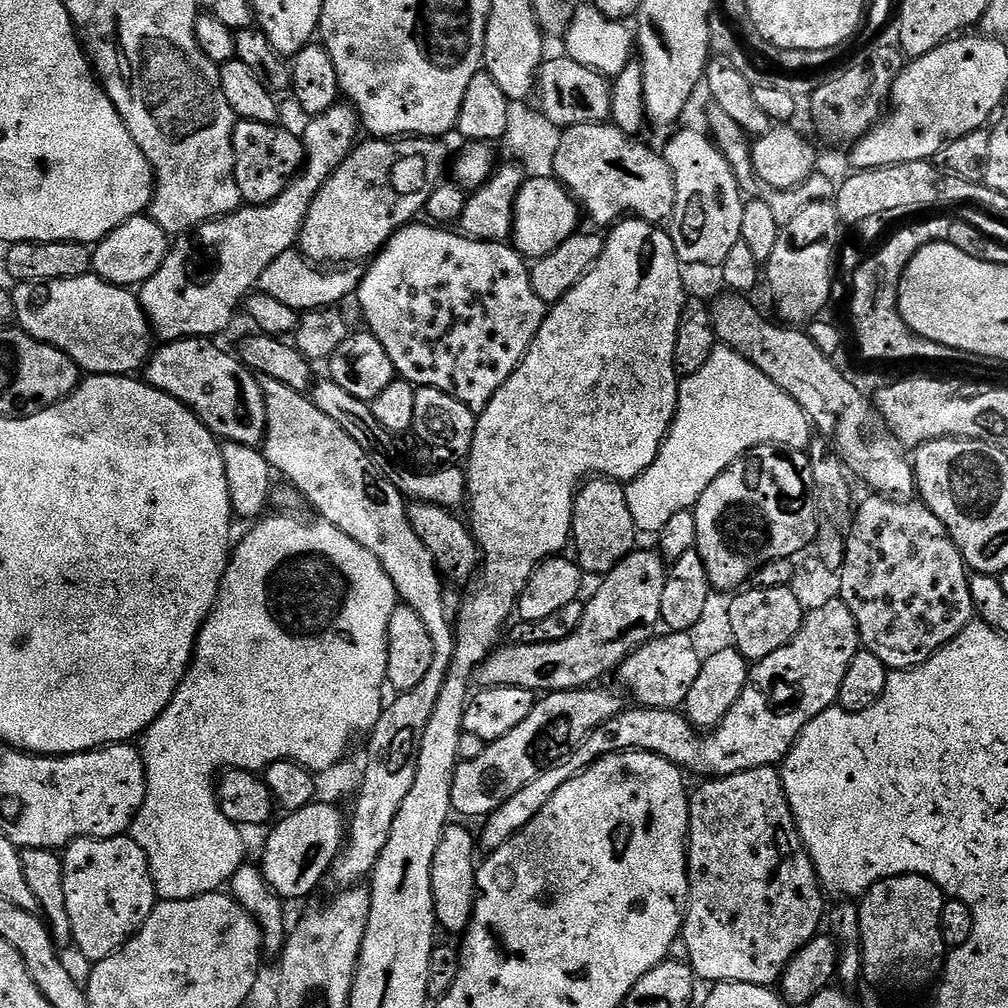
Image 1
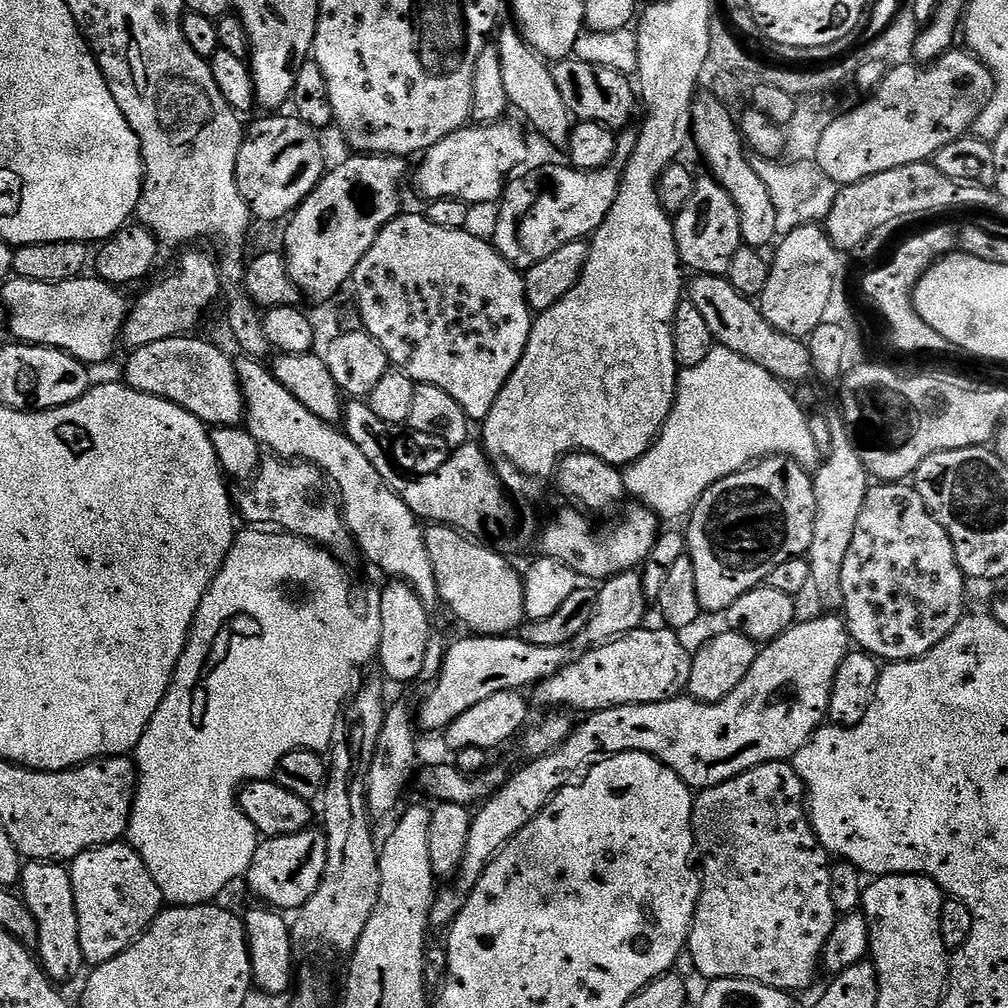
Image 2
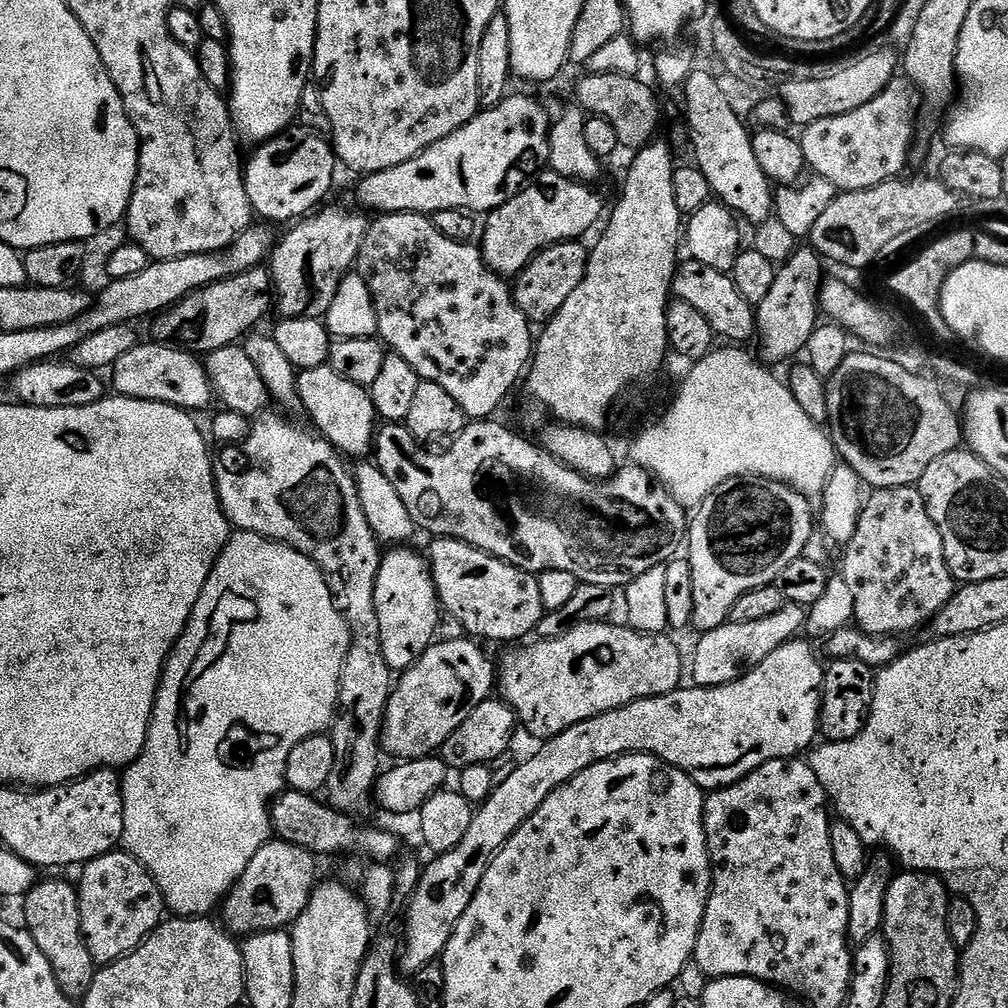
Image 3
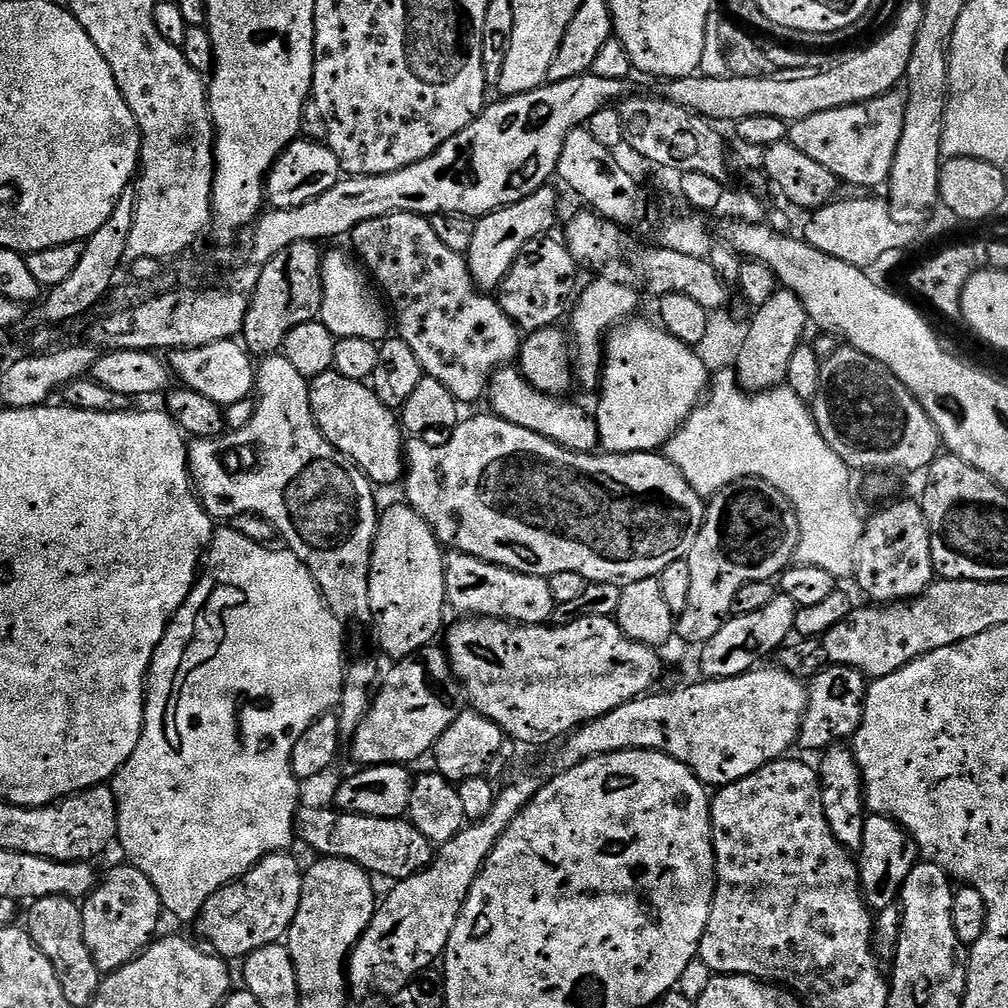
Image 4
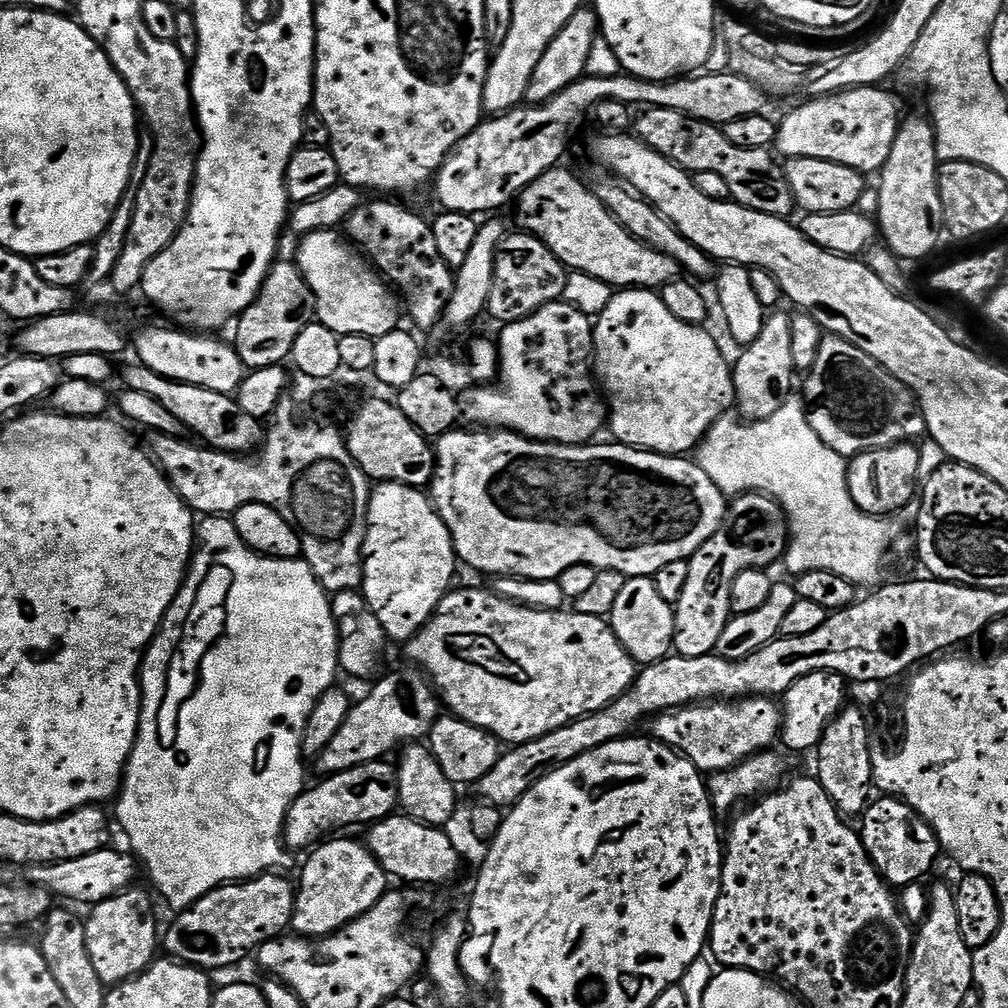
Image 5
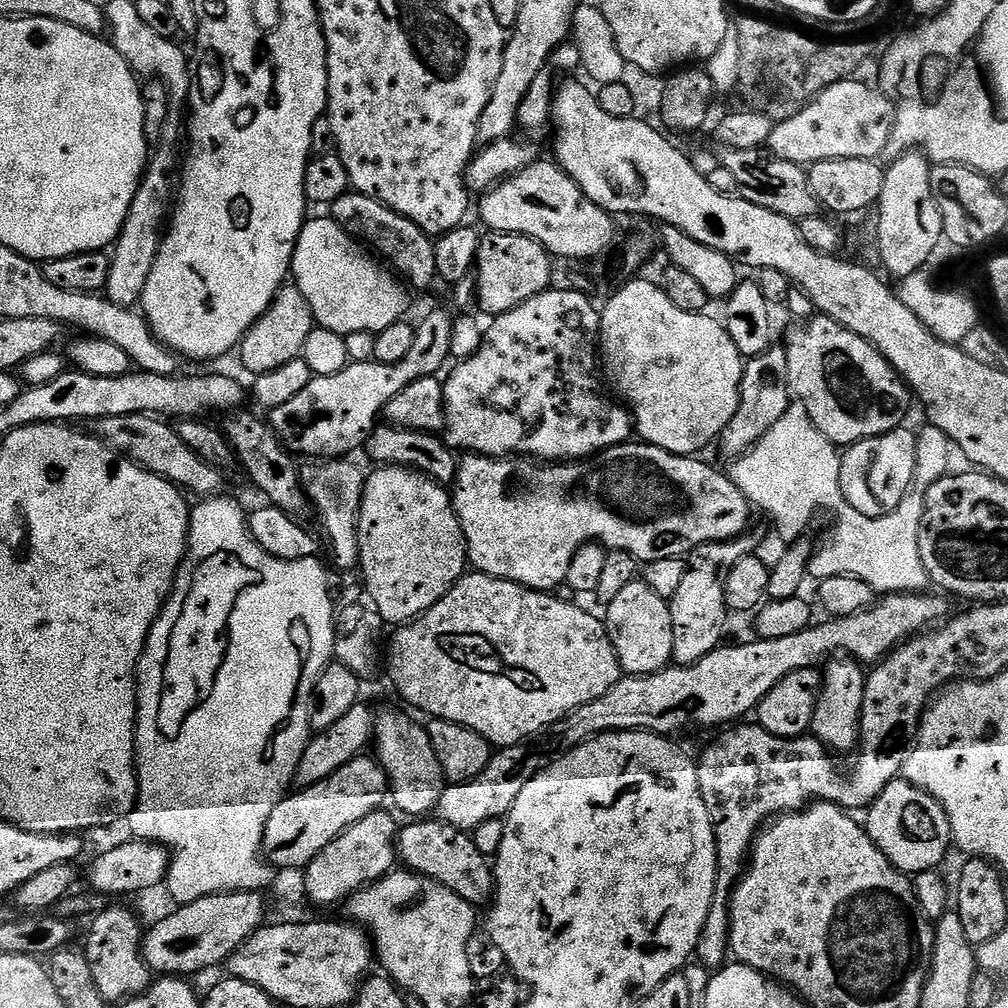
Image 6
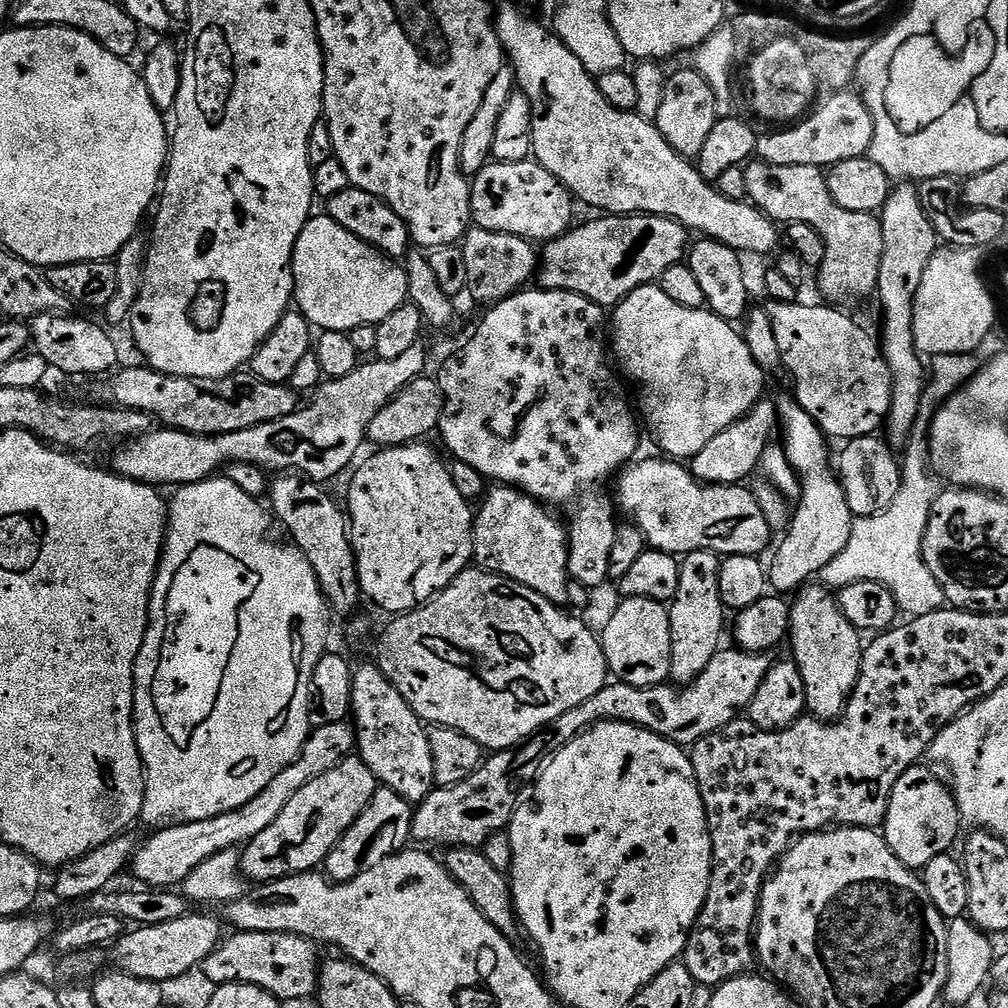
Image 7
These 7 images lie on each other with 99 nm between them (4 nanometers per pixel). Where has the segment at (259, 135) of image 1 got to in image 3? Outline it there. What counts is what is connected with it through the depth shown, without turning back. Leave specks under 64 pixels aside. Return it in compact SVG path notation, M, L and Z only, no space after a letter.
M291 127L253 152L243 169L244 185L253 213L263 221L288 224L309 215L324 202L334 184L338 169L335 149L325 137L311 134L307 129Z

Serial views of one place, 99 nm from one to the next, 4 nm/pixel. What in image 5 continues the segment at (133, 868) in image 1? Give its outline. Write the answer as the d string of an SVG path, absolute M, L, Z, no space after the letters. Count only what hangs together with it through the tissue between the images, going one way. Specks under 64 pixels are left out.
M140 886L127 888L106 902L91 905L89 916L84 920L86 950L90 950L90 963L98 978L106 986L115 986L142 975L157 959L158 932L156 916L152 913L152 900Z

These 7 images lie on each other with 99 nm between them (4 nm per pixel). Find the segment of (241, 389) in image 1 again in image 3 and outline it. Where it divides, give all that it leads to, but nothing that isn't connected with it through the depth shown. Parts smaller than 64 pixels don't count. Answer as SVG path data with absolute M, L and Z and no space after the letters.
M141 342L137 344L134 350L122 354L122 358L118 358L118 362L110 370L110 376L112 376L113 386L116 387L113 388L115 395L118 396L129 396L130 398L149 400L150 402L162 402L185 410L204 408L211 400L214 400L212 379L208 376L205 361L189 349L178 348L170 344L159 342Z

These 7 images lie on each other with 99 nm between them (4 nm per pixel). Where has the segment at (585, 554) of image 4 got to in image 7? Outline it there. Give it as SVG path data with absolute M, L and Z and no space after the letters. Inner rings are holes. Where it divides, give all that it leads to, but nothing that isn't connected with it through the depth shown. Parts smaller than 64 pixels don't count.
M672 458L660 459L664 460L637 459L635 463L620 472L615 481L615 484L617 483L616 492L614 491L615 503L619 511L621 508L628 515L625 517L634 521L637 530L644 535L645 545L649 549L671 552L677 558L699 551L714 552L721 557L759 557L760 552L769 551L768 543L774 540L774 533L770 530L770 522L766 522L766 517L762 515L755 491L748 489L747 492L740 484L703 484L683 463ZM507 486L489 487L474 512L474 523L472 525L472 555L475 563L483 568L485 572L495 572L497 576L504 576L507 580L513 580L522 586L526 586L530 590L534 590L538 594L542 594L552 604L564 606L568 603L567 586L570 579L568 575L568 534L565 525L561 523L559 519L556 521L551 515L555 516L545 505L541 504L539 500L535 500L532 496L527 496L526 493L520 491L519 488L510 488Z

